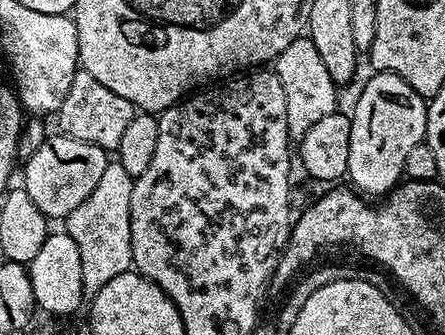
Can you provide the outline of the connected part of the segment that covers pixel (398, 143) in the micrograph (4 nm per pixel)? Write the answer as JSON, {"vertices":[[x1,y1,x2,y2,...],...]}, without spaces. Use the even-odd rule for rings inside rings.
{"vertices":[[375,72,374,77,366,81,366,86,358,93,358,102,354,105,354,113,349,114,351,121,351,143,348,148,347,174,349,184,359,194,370,199,381,199,399,184,404,177,404,159,412,152,412,147,423,144,426,135,427,98,410,86,400,75,395,73]]}

